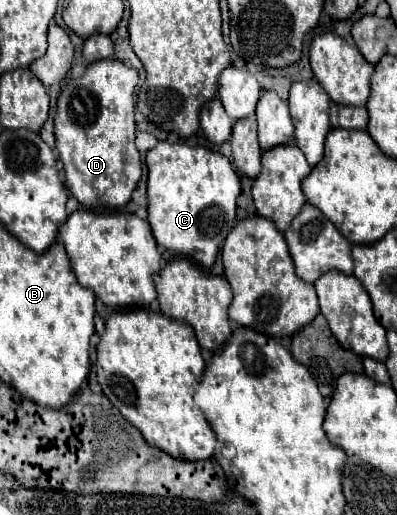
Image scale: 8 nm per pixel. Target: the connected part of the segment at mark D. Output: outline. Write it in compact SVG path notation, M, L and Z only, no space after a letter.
M119 59L89 63L85 73L67 83L57 101L55 139L69 191L83 207L95 211L121 209L141 177L141 157L135 147L133 91L137 71Z

